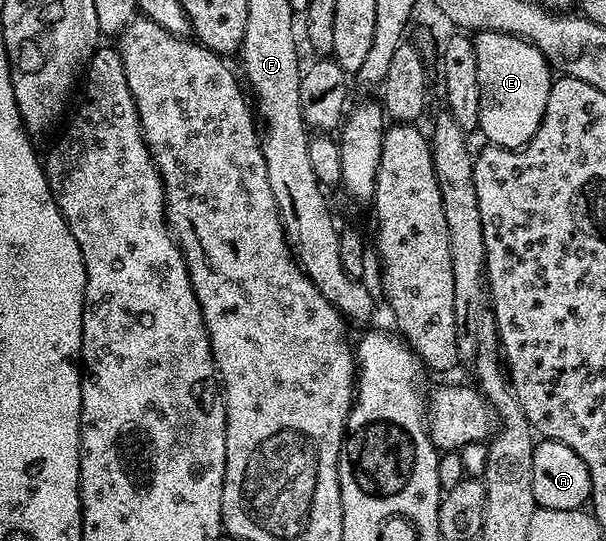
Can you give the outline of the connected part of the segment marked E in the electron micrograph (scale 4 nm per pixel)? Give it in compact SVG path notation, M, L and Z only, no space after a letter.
M482 30L473 38L473 47L475 48L475 58L479 63L479 120L477 125L479 127L479 134L485 137L486 143L503 146L509 149L517 149L520 146L525 146L529 142L531 136L535 134L541 120L543 112L547 108L547 96L549 89L553 86L553 78L551 77L551 67L549 62L543 56L543 52L539 52L539 48L533 45L532 42L517 37L516 34L510 34L503 30Z

